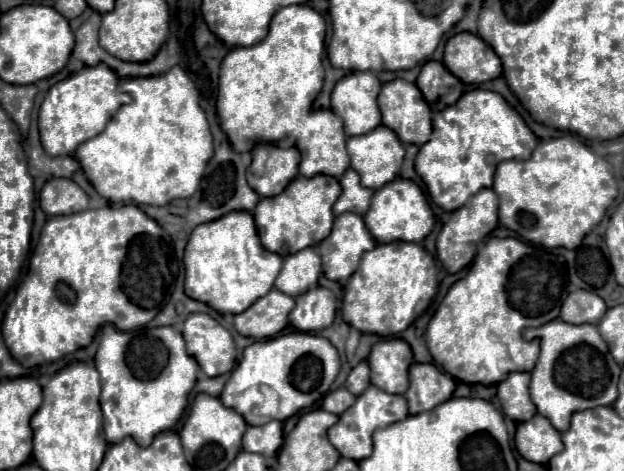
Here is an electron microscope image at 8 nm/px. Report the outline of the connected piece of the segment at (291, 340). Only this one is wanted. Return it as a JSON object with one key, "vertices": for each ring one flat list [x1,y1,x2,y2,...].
{"vertices":[[290,332,280,334,270,340,254,342,244,350,242,362,236,366,236,370,230,374,224,390,222,390,222,404,228,408,234,408,250,426,266,424,264,416,252,414,248,408,248,396,260,396,260,384,268,384,276,390,280,396,280,412,278,420,288,420,296,412,314,406,318,400,324,398,324,394,330,390,336,374,340,370,340,358,336,348,330,344,330,340,306,332]]}

